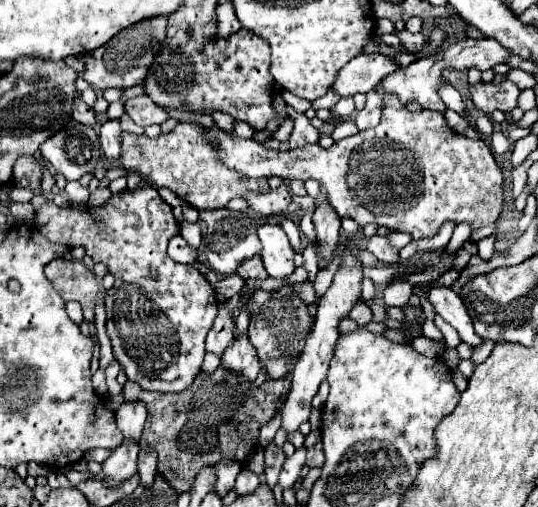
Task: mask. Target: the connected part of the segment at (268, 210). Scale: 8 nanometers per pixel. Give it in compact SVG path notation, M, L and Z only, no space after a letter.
M284 184L280 188L276 188L276 190L266 192L266 194L248 190L248 192L242 194L242 198L248 202L250 212L256 212L256 214L262 214L262 216L284 214L288 204L290 204L290 194L286 192Z

